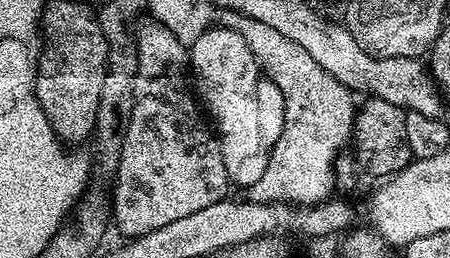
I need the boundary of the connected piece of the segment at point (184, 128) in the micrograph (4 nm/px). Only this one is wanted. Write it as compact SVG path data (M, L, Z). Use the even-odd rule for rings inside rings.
M151 18L141 19L135 34L138 46L138 74L134 78L136 101L122 146L122 158L114 177L116 188L114 184L111 189L114 224L120 227L124 238L150 234L150 230L158 230L158 226L178 222L178 218L187 218L197 210L214 206L214 202L229 195L230 170L222 158L219 139L210 127L197 97L190 91L189 49L178 42L178 38L174 38L166 26Z

